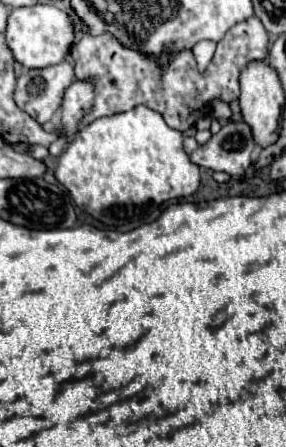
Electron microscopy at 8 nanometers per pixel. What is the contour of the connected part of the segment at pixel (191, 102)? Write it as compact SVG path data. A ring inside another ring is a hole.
M256 16L232 26L226 32L226 36L218 42L212 62L204 72L198 70L192 50L180 50L168 60L166 66L160 66L156 56L126 48L124 44L118 42L114 34L104 32L92 36L86 32L72 46L72 58L76 62L74 68L80 70L82 78L90 78L94 82L94 92L96 92L92 112L84 116L82 122L88 124L96 118L128 112L134 106L144 104L160 112L170 128L186 132L200 118L210 114L210 104L214 98L222 102L236 100L240 94L238 86L240 70L252 60L264 60L266 54L268 54L268 32L264 30L262 22Z

